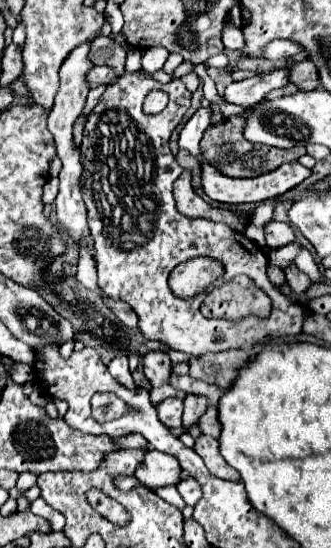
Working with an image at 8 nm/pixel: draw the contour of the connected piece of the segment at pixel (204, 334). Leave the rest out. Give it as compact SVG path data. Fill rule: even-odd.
M135 71L121 75L115 83L111 83L93 109L93 115L89 115L81 143L81 189L87 205L87 223L95 241L97 285L105 295L123 299L133 307L139 317L137 327L145 339L159 341L173 351L183 351L193 357L241 349L245 345L253 347L255 343L277 337L299 335L307 313L301 313L299 303L293 303L269 283L265 253L261 247L247 239L245 233L239 233L225 223L189 219L175 207L173 183L183 173L183 167L175 161L169 149L169 137L181 123L189 105L191 91L181 79L161 85L153 77L141 77ZM153 89L165 89L169 93L169 105L159 115L145 115L141 105ZM195 257L211 257L225 267L223 278L208 290L233 279L235 275L249 275L273 299L271 315L267 319L249 317L241 323L205 319L199 305L203 303L207 291L199 293L191 301L175 297L169 289L167 277L179 263Z

